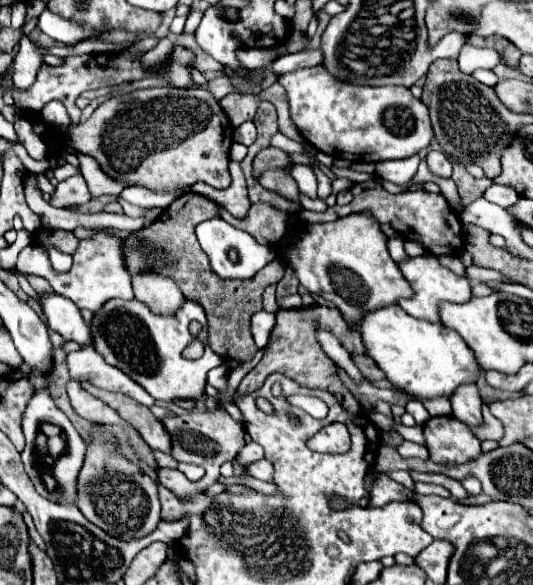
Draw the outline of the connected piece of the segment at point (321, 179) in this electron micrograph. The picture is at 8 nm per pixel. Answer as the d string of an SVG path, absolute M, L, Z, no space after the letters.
M313 164L311 168L313 168L313 172L315 172L315 176L317 176L317 182L319 182L319 190L317 190L319 198L323 198L323 200L329 198L329 194L331 194L331 178L325 176L325 172L323 172L317 164Z

